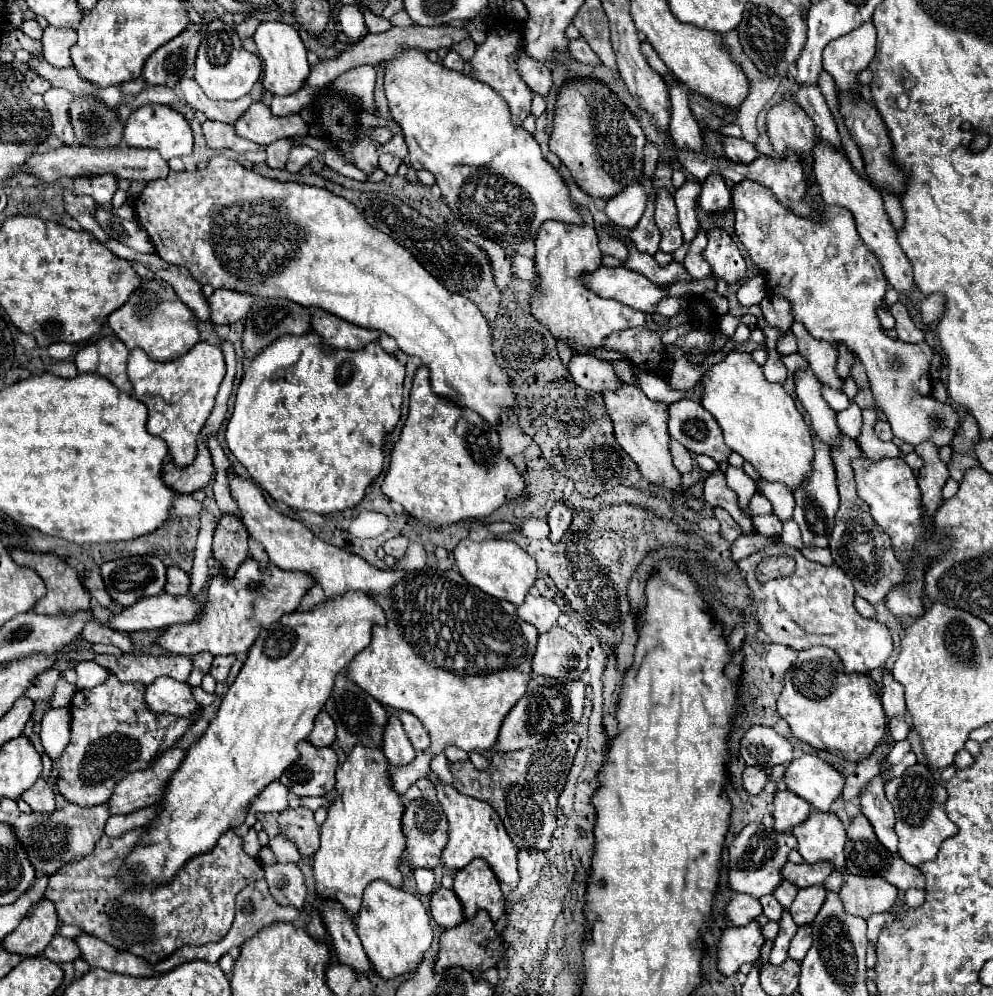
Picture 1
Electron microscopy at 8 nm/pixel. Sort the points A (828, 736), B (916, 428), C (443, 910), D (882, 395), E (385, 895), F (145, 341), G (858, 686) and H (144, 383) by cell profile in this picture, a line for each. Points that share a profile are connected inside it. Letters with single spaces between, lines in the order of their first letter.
A G
B D
C
E
F
H

